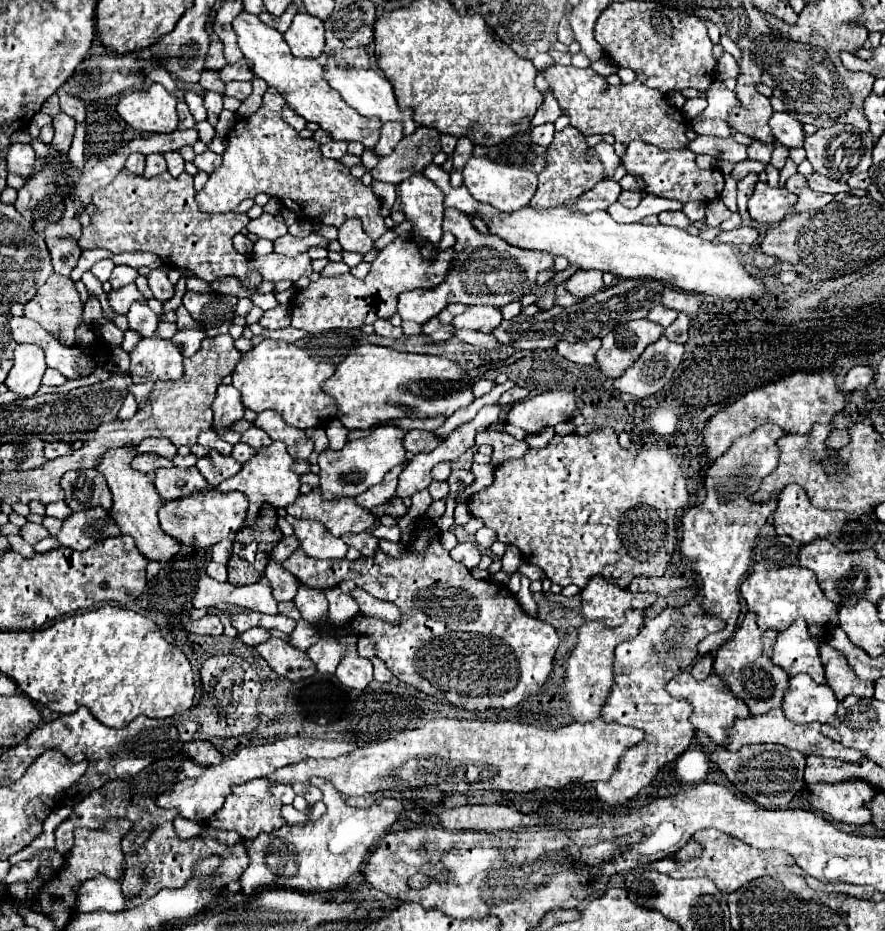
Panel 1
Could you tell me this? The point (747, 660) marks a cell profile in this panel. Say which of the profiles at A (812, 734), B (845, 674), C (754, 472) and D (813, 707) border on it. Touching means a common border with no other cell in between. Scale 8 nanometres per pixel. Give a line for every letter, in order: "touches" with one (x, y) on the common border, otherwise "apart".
A: touches (765, 712)
B: apart
C: touches (725, 642)
D: touches (785, 692)

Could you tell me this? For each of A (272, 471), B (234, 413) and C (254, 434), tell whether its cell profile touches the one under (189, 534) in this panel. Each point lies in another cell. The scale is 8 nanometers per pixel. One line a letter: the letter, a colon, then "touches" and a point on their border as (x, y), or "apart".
A: touches (244, 496)
B: apart
C: apart

